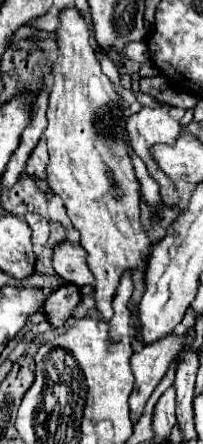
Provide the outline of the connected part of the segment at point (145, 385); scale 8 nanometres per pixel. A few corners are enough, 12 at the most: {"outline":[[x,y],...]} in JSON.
{"outline":[[167,336],[131,356],[135,388],[129,398],[131,422],[181,352],[183,338]]}

